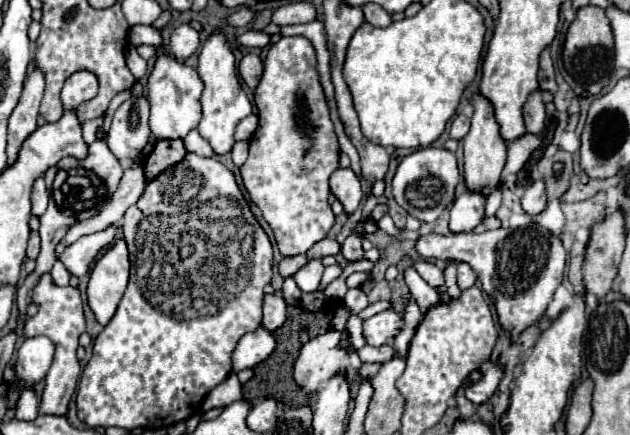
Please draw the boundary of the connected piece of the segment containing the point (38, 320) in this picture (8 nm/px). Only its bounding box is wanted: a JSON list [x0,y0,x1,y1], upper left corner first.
[24,274,86,416]

